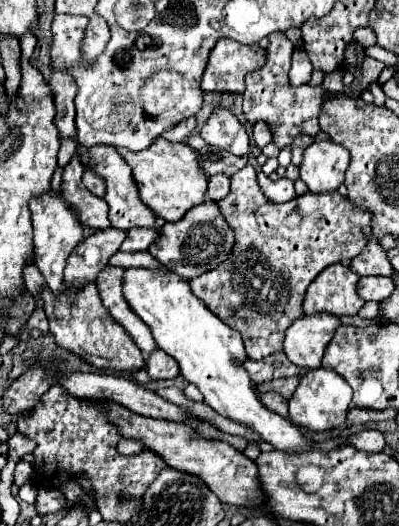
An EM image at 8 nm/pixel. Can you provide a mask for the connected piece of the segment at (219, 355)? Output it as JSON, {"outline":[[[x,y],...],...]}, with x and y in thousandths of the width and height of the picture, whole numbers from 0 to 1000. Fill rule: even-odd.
{"outline":[[[323,508],[308,519],[308,565],[318,568],[323,587],[378,625],[393,660],[449,690],[454,713],[509,747],[514,766],[534,781],[629,812],[654,827],[654,838],[679,842],[699,857],[774,854],[779,842],[724,797],[689,789],[649,762],[619,705],[584,690],[619,683],[604,637],[539,603],[519,580],[479,557],[464,527],[449,527],[434,515]]]}

